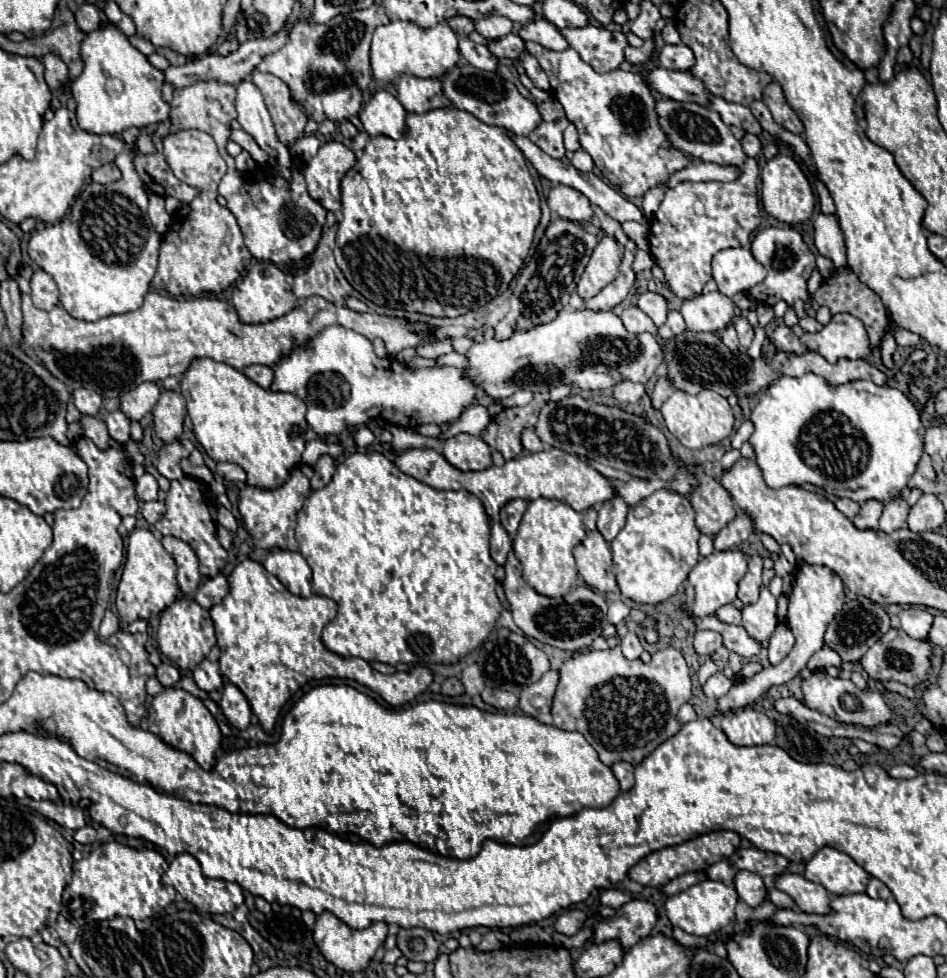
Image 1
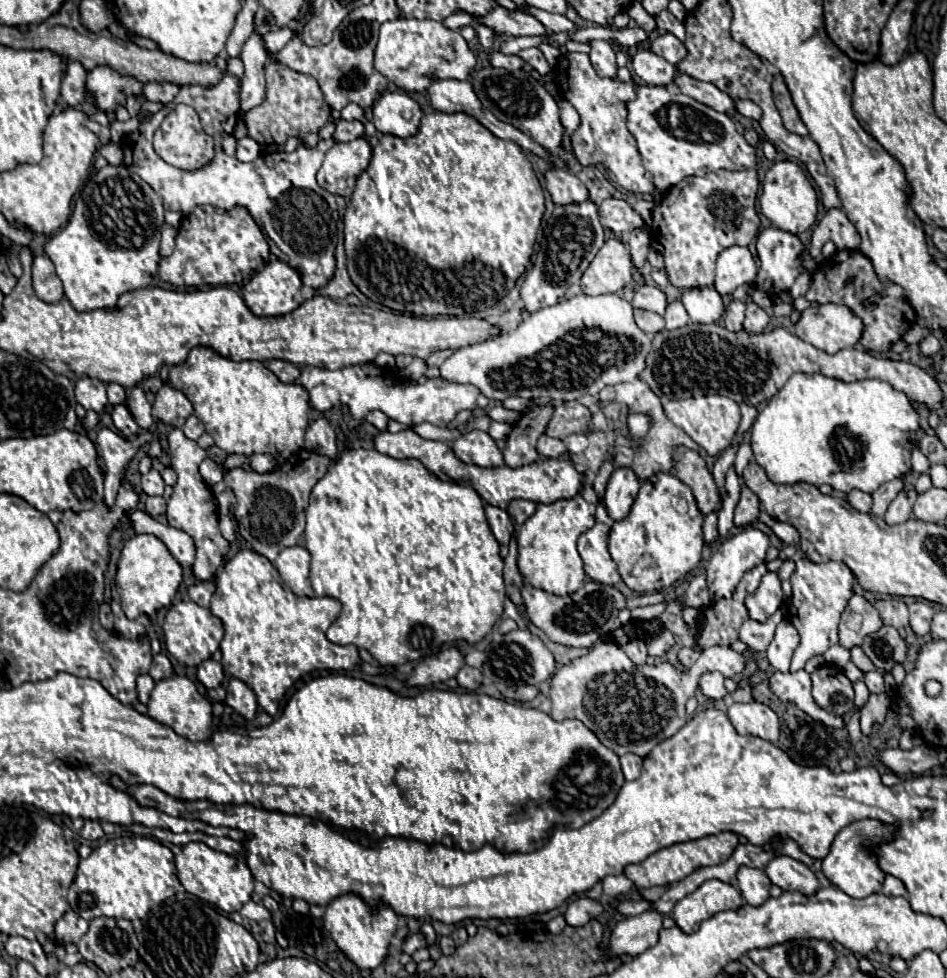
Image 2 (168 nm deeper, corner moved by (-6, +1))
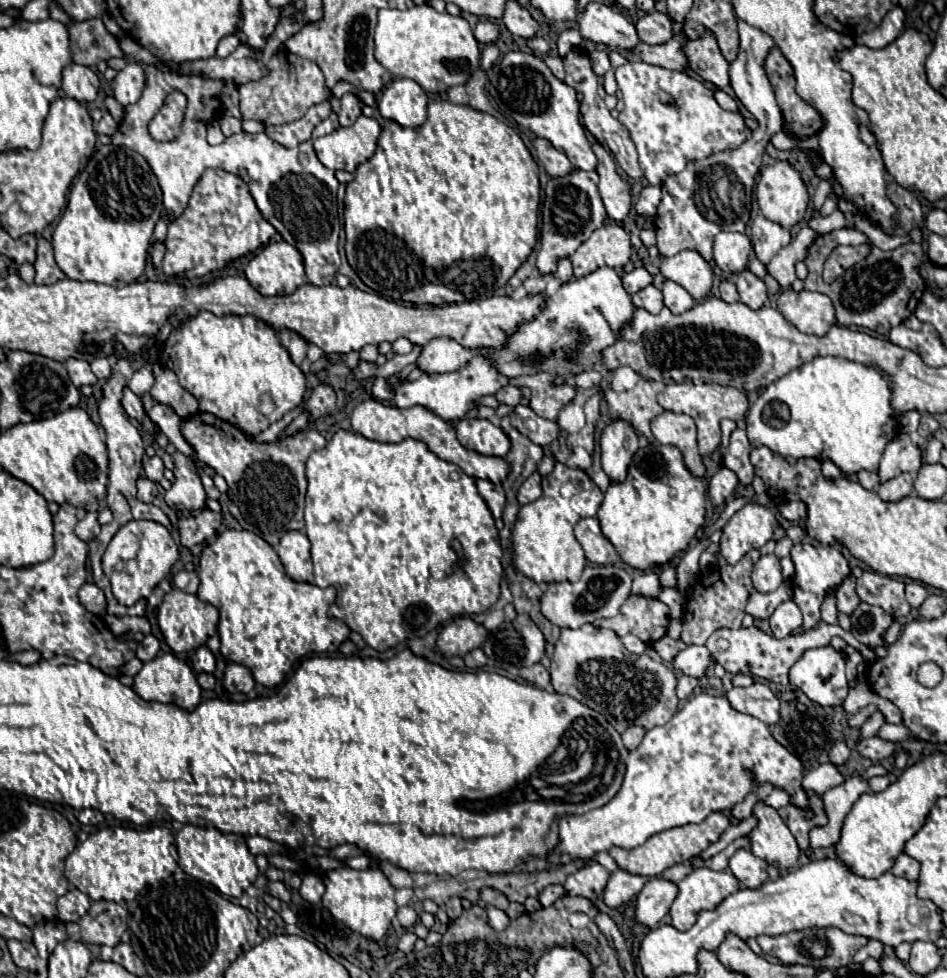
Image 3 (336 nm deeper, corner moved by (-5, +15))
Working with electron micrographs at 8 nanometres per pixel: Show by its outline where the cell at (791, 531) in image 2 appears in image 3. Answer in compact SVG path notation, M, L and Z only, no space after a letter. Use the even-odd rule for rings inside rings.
M791 501L787 504L783 504L779 508L779 512L787 518L787 520L799 520L803 516L807 516L807 508L805 508L805 502L802 501Z

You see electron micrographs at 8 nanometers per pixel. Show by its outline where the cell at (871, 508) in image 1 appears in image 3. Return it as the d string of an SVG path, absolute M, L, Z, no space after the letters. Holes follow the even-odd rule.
M899 434L887 444L883 452L883 458L879 464L879 476L881 476L881 482L885 482L903 472L913 474L921 466L923 466L923 454L919 446L907 434Z

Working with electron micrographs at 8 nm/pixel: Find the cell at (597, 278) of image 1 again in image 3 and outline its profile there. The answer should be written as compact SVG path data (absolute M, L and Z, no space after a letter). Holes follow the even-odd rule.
M605 224L593 232L593 236L589 236L589 240L585 240L581 248L577 248L577 252L571 256L573 274L575 278L581 278L601 266L621 270L629 262L629 256L629 234L617 224Z

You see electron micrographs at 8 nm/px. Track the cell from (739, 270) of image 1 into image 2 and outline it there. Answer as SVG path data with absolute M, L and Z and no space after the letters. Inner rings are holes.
M730 246L722 250L716 262L716 282L714 288L728 296L742 284L752 284L758 274L758 264L754 262L754 256L748 248L742 246Z

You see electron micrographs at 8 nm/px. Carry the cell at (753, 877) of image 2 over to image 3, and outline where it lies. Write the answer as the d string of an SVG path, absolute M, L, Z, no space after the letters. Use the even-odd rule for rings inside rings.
M737 850L729 858L729 870L747 888L759 888L767 880L767 862L753 856L749 850Z

